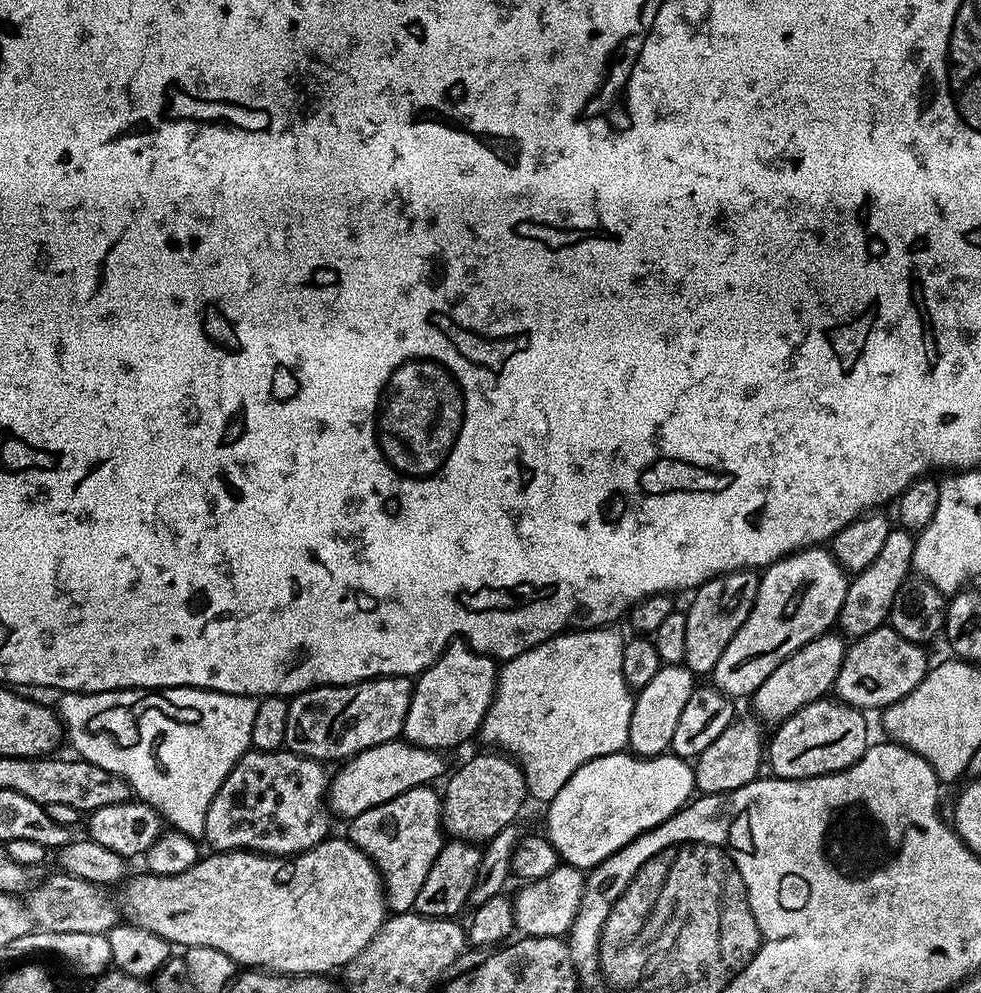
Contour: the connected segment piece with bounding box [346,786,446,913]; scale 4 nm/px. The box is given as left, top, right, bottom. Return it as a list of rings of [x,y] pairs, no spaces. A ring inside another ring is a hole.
[[[425,786],[406,790],[382,806],[358,814],[347,825],[347,839],[372,859],[382,877],[384,898],[393,913],[410,912],[416,907],[418,890],[434,866],[434,858],[444,849],[446,833],[442,827],[442,796],[435,787]]]

